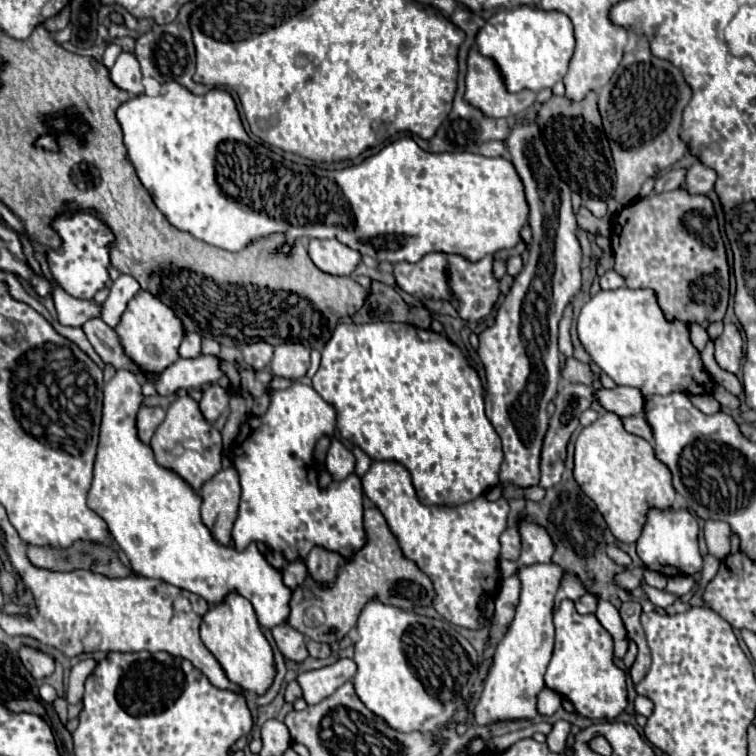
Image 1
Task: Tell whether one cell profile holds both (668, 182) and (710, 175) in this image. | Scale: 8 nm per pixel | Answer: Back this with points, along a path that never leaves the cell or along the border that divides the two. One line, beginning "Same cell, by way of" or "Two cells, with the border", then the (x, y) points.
Two cells, with the border (681, 188), (686, 173), (685, 166)

